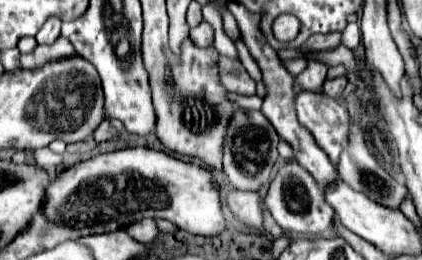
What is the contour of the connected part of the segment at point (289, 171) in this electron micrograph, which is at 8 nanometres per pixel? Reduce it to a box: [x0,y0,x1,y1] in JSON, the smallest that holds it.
[265,157,335,235]

